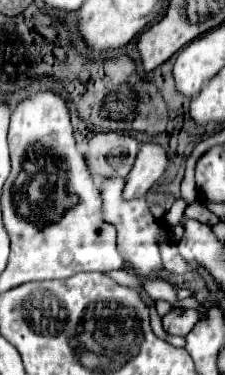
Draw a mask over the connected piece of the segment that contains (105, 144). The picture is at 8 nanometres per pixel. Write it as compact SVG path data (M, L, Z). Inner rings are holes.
M97 133L87 143L85 161L93 179L127 177L135 163L139 143L123 133Z

